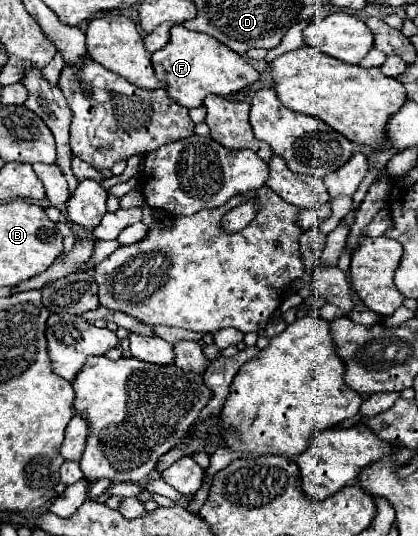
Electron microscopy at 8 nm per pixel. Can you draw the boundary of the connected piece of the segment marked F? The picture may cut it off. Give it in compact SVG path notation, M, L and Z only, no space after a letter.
M183 25L171 27L169 43L151 55L151 63L157 79L167 85L165 89L169 97L187 109L203 105L203 99L209 93L231 95L259 79L259 73L241 55L223 43L217 43L213 37L199 31L189 31Z

